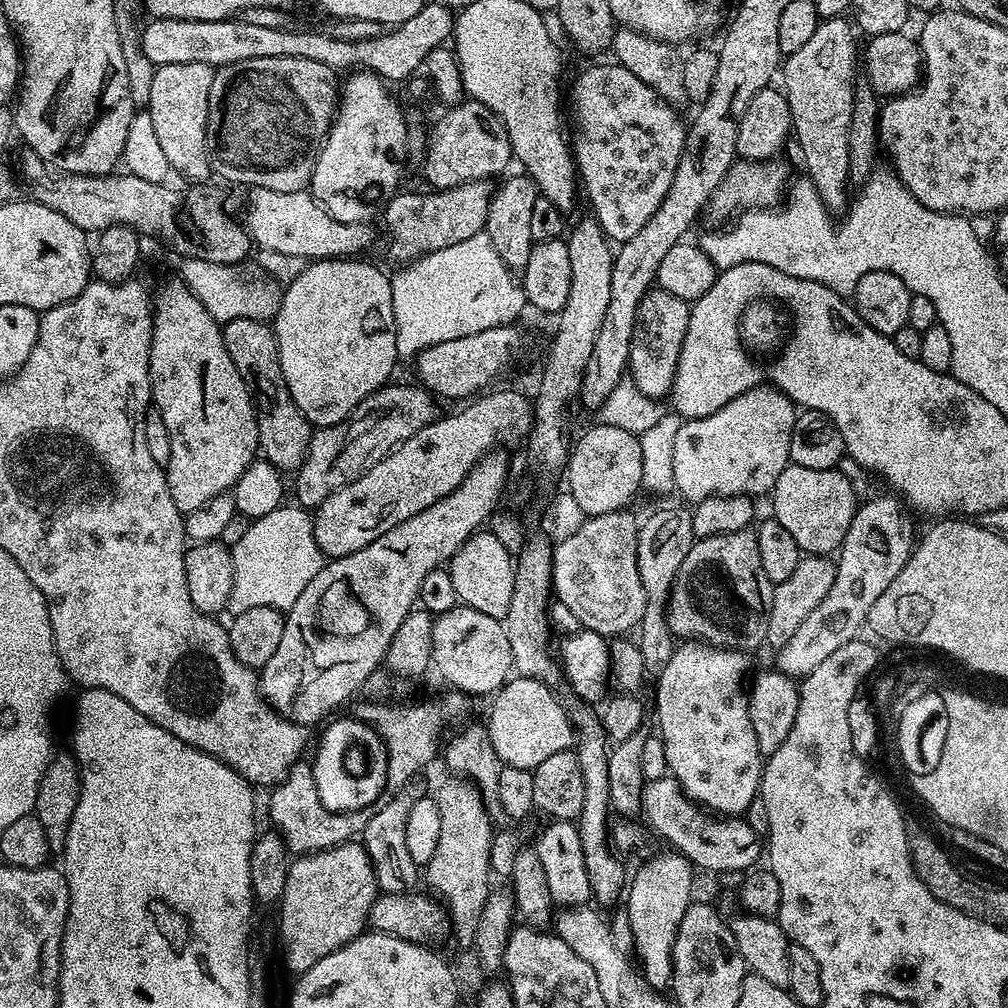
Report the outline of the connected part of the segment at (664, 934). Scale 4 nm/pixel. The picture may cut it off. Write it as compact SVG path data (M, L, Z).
M667 850L661 856L656 856L653 860L648 860L636 872L636 877L631 877L630 889L627 891L628 903L626 909L629 914L629 922L633 932L633 942L635 944L635 955L640 955L640 964L638 960L638 968L642 973L648 987L657 990L664 990L672 983L672 947L674 946L674 938L678 934L678 926L682 922L682 918L686 914L688 905L693 903L692 896L692 872L693 865L680 852L675 850Z

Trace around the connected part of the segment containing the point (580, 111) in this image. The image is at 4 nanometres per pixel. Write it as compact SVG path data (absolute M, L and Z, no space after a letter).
M615 62L596 64L593 68L586 69L577 78L576 85L572 88L572 108L576 111L576 128L580 131L576 136L576 144L574 140L574 161L583 195L585 192L588 195L589 202L592 203L591 215L595 216L597 222L602 226L602 230L609 241L623 242L634 238L634 234L638 234L638 230L642 230L642 226L646 226L646 222L650 222L654 210L658 210L658 206L662 206L662 202L670 190L670 182L674 182L674 170L678 170L678 162L684 153L685 121L680 121L681 113L673 108L667 100L663 100L650 86L646 86L646 82L642 82L642 78L638 78L629 68L623 68Z

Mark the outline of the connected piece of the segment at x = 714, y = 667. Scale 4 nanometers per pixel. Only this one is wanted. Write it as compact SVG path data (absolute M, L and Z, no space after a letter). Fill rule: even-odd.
M684 642L675 649L669 665L661 672L656 685L656 716L660 719L658 735L664 741L668 771L680 784L685 795L701 809L712 814L723 814L728 818L740 818L745 815L747 808L758 797L760 791L760 777L762 775L762 753L758 750L758 738L754 738L754 726L750 722L750 710L744 684L745 653L733 652L726 648L713 648L711 644L703 642Z

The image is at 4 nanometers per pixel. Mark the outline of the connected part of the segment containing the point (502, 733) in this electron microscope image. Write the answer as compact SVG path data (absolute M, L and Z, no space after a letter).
M517 675L495 693L492 713L486 719L490 742L501 765L534 769L550 754L567 752L574 744L574 725L569 709L560 705L553 689L529 676Z

